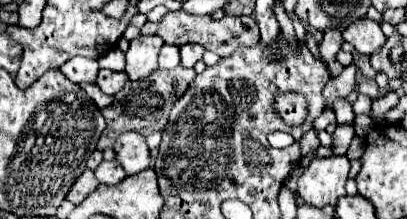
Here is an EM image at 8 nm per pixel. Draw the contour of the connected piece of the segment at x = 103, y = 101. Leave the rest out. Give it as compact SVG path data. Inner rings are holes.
M82 83L80 87L82 87L82 89L86 91L86 95L96 103L96 107L98 107L98 109L104 109L104 107L108 107L108 105L112 105L112 103L114 103L114 97L104 95L104 93L96 87L96 83Z

